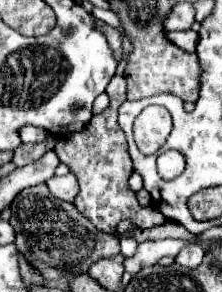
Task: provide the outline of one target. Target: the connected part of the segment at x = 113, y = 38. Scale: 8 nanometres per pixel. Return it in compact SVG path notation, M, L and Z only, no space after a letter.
M96 21L96 23L98 23L98 27L104 31L104 35L106 35L106 39L108 39L108 43L110 43L110 47L114 47L114 55L116 55L116 59L120 59L120 49L122 49L120 33L118 33L116 29L112 29L112 27L104 25L102 21Z

